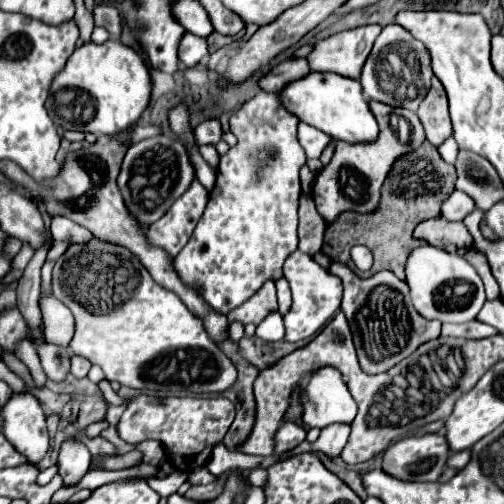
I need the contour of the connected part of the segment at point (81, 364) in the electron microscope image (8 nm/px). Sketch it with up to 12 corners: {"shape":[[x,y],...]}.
{"shape":[[70,356],[70,372],[84,378],[90,370],[90,360]]}

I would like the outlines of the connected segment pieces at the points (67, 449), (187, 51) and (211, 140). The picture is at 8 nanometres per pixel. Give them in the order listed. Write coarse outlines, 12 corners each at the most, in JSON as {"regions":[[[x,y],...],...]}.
{"regions":[[[66,438],[58,472],[66,486],[80,482],[90,466],[90,450],[78,438]],[[186,34],[178,56],[186,68],[208,56],[206,38]],[[218,118],[204,120],[194,128],[198,144],[218,144],[222,124]]]}

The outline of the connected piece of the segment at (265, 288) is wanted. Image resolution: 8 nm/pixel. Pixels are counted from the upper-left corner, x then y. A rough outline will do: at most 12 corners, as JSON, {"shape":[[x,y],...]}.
{"shape":[[272,280],[228,314],[228,322],[260,324],[276,310]]}

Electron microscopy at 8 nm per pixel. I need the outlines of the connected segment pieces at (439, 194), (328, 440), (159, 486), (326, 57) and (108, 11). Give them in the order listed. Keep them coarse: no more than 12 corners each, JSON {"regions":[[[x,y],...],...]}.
{"regions":[[[430,142],[394,164],[376,212],[344,212],[322,252],[352,270],[374,254],[368,278],[404,268],[420,222],[440,216],[456,168]],[[350,424],[322,428],[312,450],[334,458],[346,446]],[[184,472],[148,478],[148,484],[168,498],[188,480]],[[382,26],[316,42],[310,68],[358,78]],[[110,4],[94,6],[94,24],[120,38],[122,20]]]}

